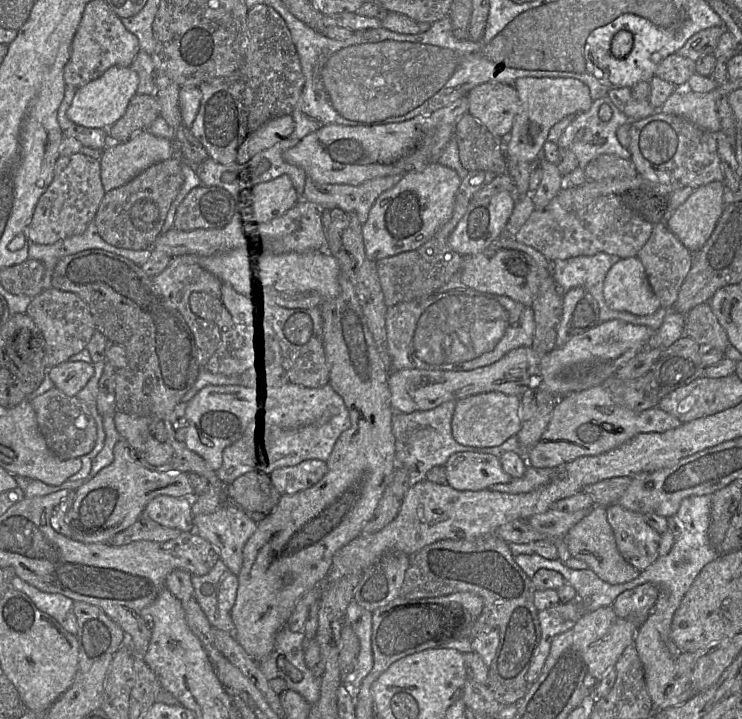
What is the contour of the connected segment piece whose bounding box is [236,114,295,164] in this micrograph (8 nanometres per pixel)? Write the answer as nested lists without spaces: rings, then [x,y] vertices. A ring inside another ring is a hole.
[[[292,114],[273,118],[251,133],[239,146],[236,162],[244,164],[257,153],[273,147],[290,136],[295,129]]]

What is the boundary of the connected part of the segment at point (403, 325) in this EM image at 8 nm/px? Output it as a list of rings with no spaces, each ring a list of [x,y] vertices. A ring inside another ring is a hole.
[[[460,271],[439,289],[420,298],[387,307],[387,350],[391,369],[469,371],[495,363],[511,350],[531,347],[535,330],[532,306],[525,306],[507,296],[474,290],[462,283]]]

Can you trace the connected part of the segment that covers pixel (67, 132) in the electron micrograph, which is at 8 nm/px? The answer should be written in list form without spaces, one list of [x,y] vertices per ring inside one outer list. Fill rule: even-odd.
[[[66,85],[64,97],[58,108],[58,123],[64,136],[75,137],[83,146],[101,149],[106,148],[106,131],[103,128],[92,128],[79,125],[67,117],[67,110],[71,105],[77,88]]]

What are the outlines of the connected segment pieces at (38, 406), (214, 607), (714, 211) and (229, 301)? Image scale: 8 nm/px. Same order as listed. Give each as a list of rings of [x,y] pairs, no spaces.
[[[53,387],[31,400],[36,413],[38,427],[49,449],[59,458],[66,460],[90,453],[96,443],[97,426],[88,406],[75,396],[68,396]]]
[[[218,560],[205,575],[192,575],[194,598],[213,628],[233,635],[231,609],[235,602],[238,578]]]
[[[722,181],[696,189],[666,221],[667,228],[692,254],[705,245],[720,219],[725,190]]]
[[[222,282],[220,300],[236,323],[253,325],[267,317],[261,304],[237,293],[228,283]]]

